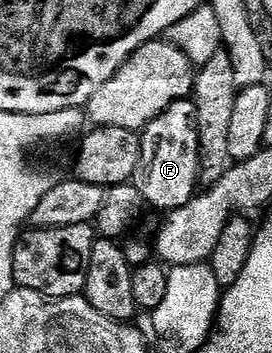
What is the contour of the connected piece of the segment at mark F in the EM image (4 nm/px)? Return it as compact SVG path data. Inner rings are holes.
M190 98L169 105L165 113L144 127L139 135L139 145L141 153L133 182L148 208L156 207L162 213L170 213L195 198L200 186L199 134L195 124L195 105Z

